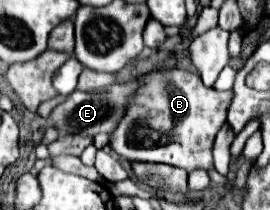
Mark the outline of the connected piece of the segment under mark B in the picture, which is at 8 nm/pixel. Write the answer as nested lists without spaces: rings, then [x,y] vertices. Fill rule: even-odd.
[[[178,68],[162,72],[150,70],[138,76],[136,82],[138,82],[136,94],[128,98],[128,106],[122,120],[110,132],[110,148],[130,162],[164,162],[170,166],[184,168],[188,173],[194,171],[194,168],[204,168],[207,173],[214,169],[212,156],[214,136],[226,122],[232,92],[218,92],[214,88],[206,88],[198,74]],[[168,130],[172,134],[186,138],[162,144],[162,138],[170,136]]]

